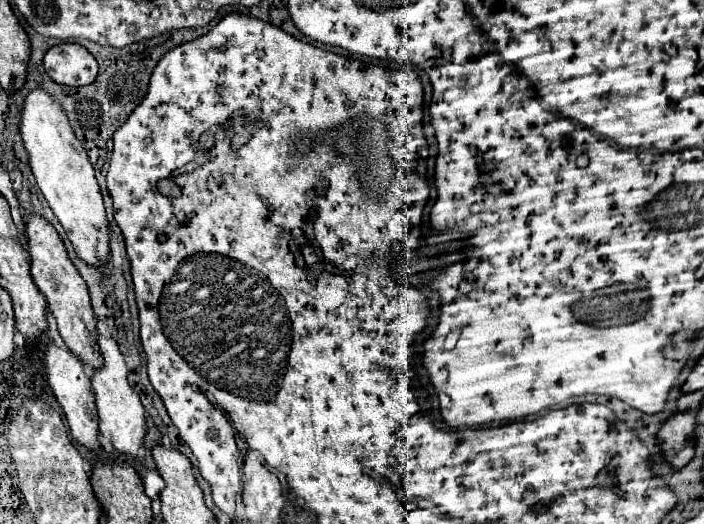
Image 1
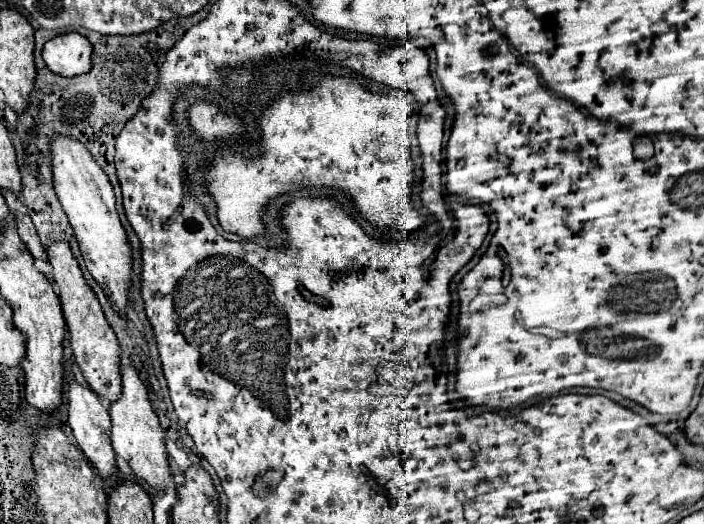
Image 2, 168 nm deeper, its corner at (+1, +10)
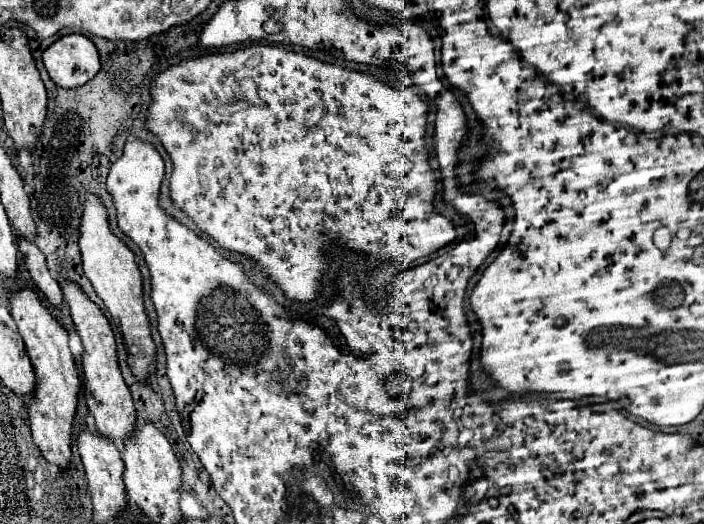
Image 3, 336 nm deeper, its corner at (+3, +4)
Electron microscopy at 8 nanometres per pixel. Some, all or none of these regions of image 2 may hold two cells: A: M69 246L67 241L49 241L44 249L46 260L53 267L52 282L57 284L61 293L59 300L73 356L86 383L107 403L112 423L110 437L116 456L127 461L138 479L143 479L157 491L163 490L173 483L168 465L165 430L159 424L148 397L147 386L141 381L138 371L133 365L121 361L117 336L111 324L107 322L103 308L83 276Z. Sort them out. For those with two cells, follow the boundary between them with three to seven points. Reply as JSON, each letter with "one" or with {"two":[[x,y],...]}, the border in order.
{"A":{"two":[[121,361],[119,363],[121,390],[116,398],[107,403]]}}

